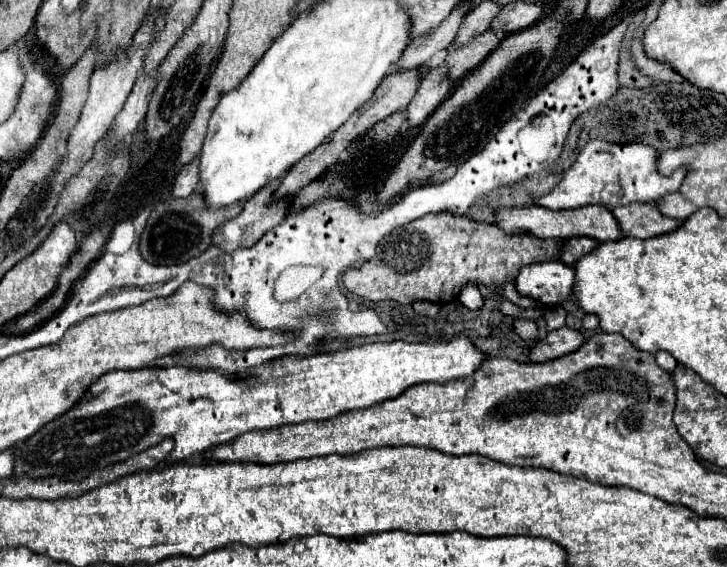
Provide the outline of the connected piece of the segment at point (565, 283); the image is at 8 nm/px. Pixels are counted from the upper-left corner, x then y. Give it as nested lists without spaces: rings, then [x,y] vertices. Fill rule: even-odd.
[[[560,261],[532,263],[516,275],[516,291],[542,305],[558,305],[572,295],[574,269]]]

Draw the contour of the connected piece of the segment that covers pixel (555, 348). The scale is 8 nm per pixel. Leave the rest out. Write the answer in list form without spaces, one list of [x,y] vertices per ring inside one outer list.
[[[562,327],[562,329],[550,331],[542,341],[538,341],[536,347],[530,349],[528,361],[540,363],[540,361],[548,361],[548,359],[558,359],[566,353],[576,351],[582,343],[584,343],[584,335],[580,331]]]

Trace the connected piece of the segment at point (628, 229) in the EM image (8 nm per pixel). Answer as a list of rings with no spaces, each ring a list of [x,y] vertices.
[[[632,203],[624,207],[612,209],[612,215],[616,217],[622,233],[626,237],[638,237],[638,239],[648,239],[656,235],[664,235],[674,231],[680,221],[664,217],[656,205],[652,203]]]

